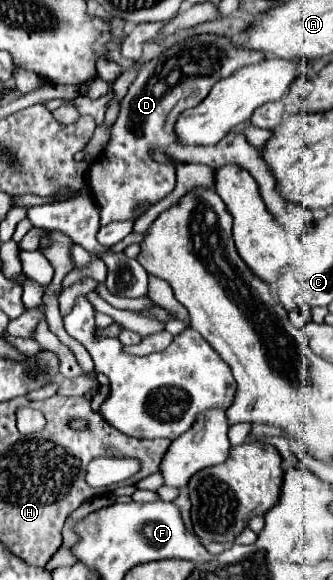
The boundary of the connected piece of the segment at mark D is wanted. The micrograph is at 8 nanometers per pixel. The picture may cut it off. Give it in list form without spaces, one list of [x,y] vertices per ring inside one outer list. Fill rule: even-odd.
[[[198,34],[170,46],[168,50],[164,50],[162,54],[154,56],[152,60],[144,62],[138,68],[134,82],[128,86],[128,94],[120,102],[120,114],[110,130],[110,140],[102,156],[90,164],[90,172],[88,172],[90,190],[94,194],[94,200],[100,206],[102,226],[116,220],[130,220],[134,214],[134,206],[138,202],[152,206],[154,202],[158,202],[160,198],[164,198],[168,192],[171,192],[176,183],[174,162],[206,164],[216,170],[222,168],[224,164],[238,164],[240,168],[248,170],[254,176],[268,210],[276,216],[276,220],[284,228],[292,228],[294,232],[304,232],[312,224],[314,218],[308,208],[304,208],[302,204],[286,202],[284,196],[280,196],[276,178],[272,176],[260,150],[248,144],[246,136],[242,134],[242,126],[230,130],[220,140],[220,144],[212,144],[212,146],[186,146],[186,144],[180,144],[178,136],[174,134],[174,124],[180,112],[200,104],[220,78],[234,74],[242,66],[256,64],[262,58],[264,58],[262,52],[254,52],[248,48],[240,50],[226,36]],[[152,150],[164,152],[172,162],[158,164],[150,156]]]

